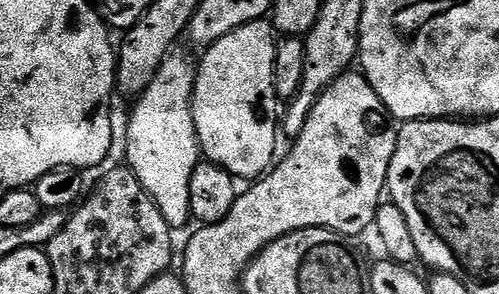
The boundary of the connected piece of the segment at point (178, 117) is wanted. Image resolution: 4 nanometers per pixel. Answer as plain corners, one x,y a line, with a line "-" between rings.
179,51
173,52
162,63
162,67
154,75
150,87
146,87
139,97
135,98
132,114
128,117
128,134
124,137
124,153
128,156
127,168
142,183
142,187
154,199
158,211
162,211
162,219
172,226
173,230
180,231
187,221
193,220
190,211
190,175
194,167
200,164
202,154
200,143
196,140
194,115
192,114
192,96
198,65
195,60
183,57

